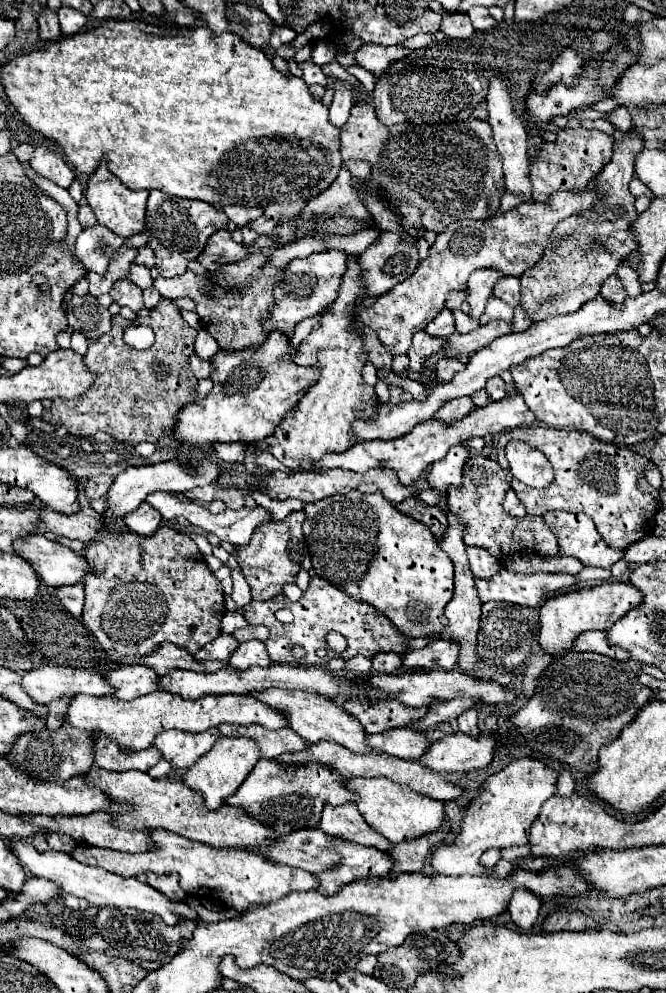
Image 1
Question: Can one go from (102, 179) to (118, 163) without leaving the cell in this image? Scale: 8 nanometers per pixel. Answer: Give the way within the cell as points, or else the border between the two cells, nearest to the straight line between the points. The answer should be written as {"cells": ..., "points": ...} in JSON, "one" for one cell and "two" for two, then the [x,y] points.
{"cells":"two","points":[[89,175],[94,174],[99,167],[100,161],[107,157],[109,172],[112,172],[121,182],[124,182],[127,188],[134,191],[148,190]]}

